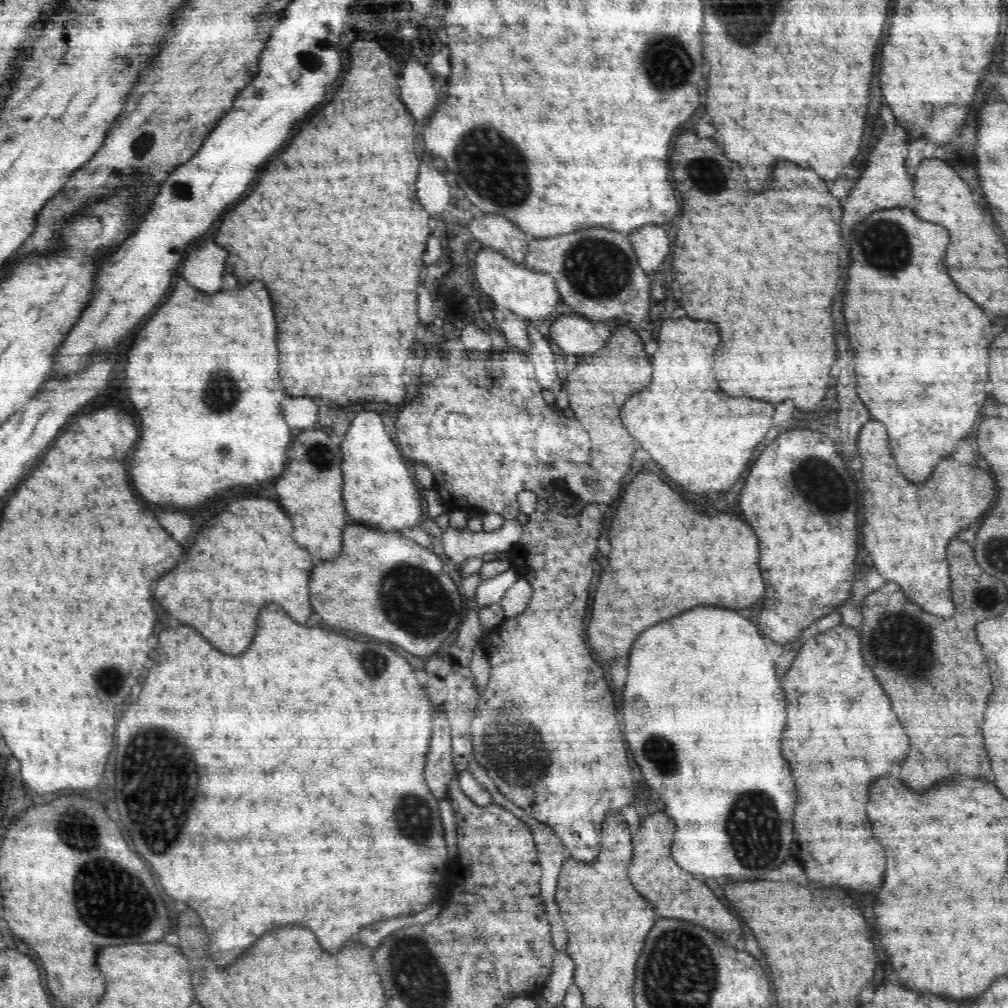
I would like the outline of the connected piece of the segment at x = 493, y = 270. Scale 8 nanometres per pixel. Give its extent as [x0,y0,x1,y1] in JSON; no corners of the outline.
[475,247,560,322]

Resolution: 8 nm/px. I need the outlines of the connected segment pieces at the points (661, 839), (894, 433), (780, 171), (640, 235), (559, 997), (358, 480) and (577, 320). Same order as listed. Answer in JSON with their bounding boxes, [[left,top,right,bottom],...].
[[630,812,740,946],[844,207,994,484],[670,132,842,410],[630,226,670,277],[541,950,574,1006],[339,412,422,533],[549,314,606,358]]

